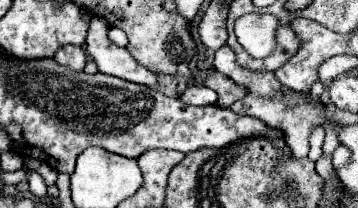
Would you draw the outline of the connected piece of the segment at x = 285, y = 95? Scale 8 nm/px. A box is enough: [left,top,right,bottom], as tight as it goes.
[214,46,334,158]

